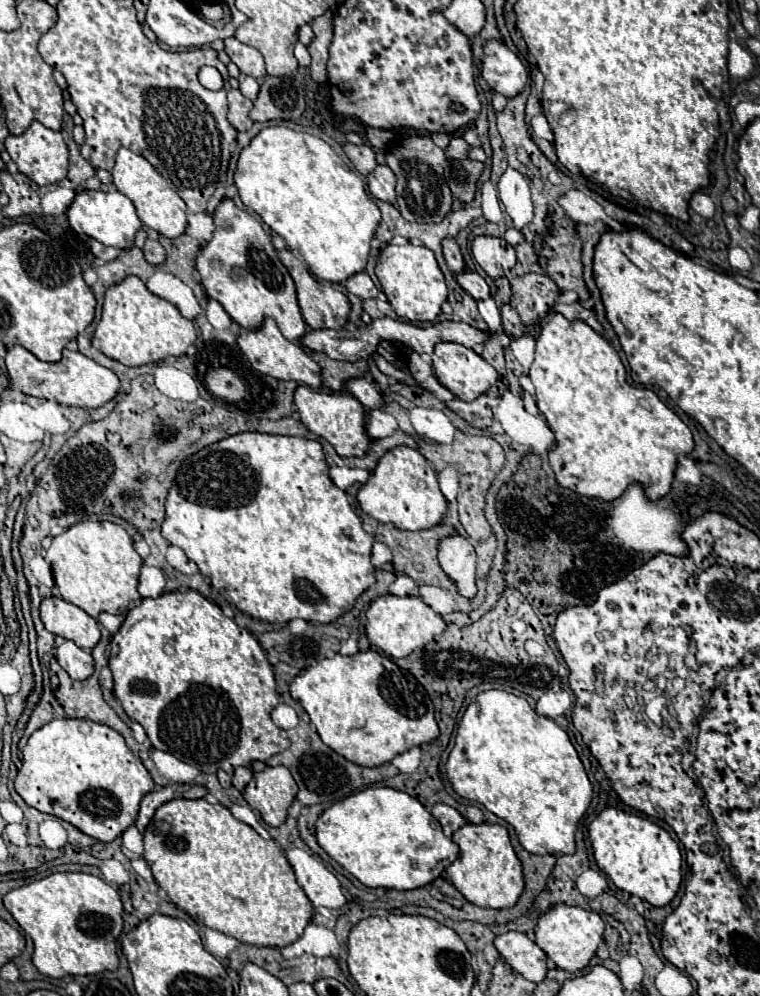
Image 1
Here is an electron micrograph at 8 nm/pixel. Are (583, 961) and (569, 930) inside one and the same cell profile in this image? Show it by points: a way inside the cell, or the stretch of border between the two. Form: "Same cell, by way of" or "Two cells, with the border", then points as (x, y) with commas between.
Same cell, by way of (587, 950)

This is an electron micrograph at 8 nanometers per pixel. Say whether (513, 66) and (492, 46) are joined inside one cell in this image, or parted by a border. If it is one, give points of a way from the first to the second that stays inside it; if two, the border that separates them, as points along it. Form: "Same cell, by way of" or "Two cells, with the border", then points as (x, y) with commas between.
Same cell, by way of (504, 55)

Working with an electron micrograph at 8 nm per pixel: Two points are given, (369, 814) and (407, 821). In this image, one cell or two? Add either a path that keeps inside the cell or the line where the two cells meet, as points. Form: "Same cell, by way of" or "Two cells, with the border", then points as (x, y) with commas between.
Same cell, by way of (388, 819)

